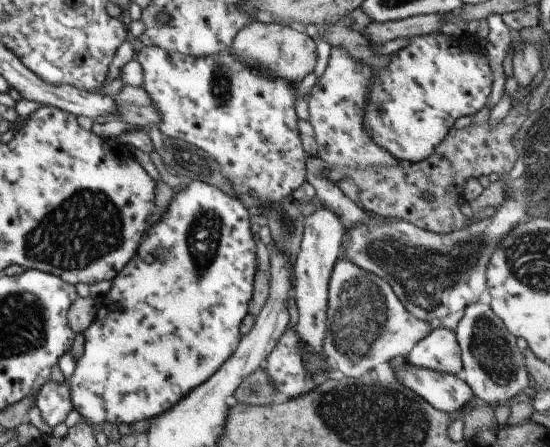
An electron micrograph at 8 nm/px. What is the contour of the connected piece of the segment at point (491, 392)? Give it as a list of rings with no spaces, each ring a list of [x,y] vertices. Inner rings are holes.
[[[473,302],[465,306],[461,319],[457,322],[456,328],[456,342],[460,349],[460,358],[462,361],[462,370],[458,377],[460,377],[467,385],[470,385],[471,391],[488,405],[496,405],[505,401],[514,401],[517,394],[519,394],[524,387],[527,386],[527,375],[522,352],[515,345],[516,337],[511,335],[504,326],[504,323],[492,312],[489,304]]]

